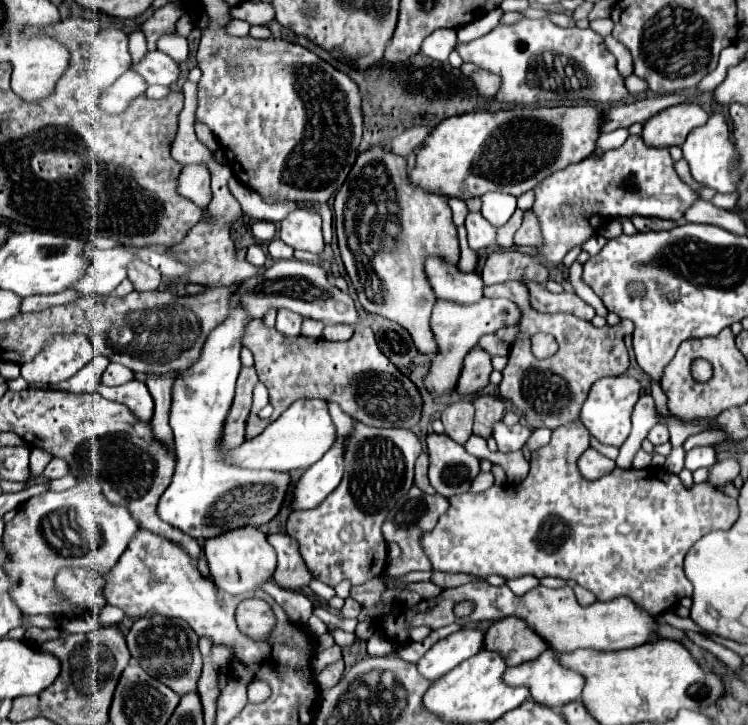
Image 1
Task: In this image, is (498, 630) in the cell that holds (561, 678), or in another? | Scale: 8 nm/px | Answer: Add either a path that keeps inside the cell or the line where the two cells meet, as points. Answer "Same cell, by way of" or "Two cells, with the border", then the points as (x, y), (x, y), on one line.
Two cells, with the border (506, 667), (513, 667), (535, 660), (548, 647)

